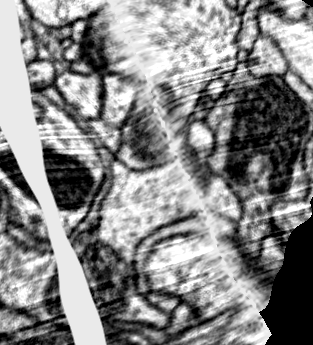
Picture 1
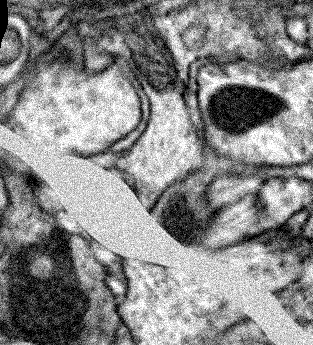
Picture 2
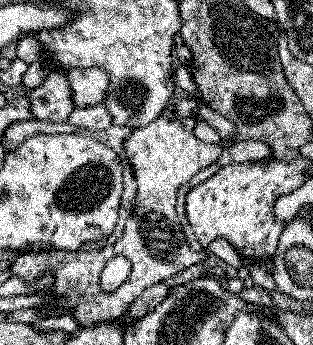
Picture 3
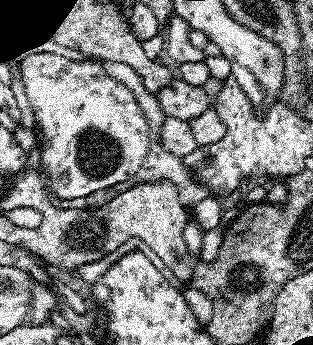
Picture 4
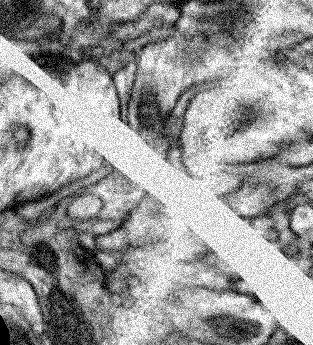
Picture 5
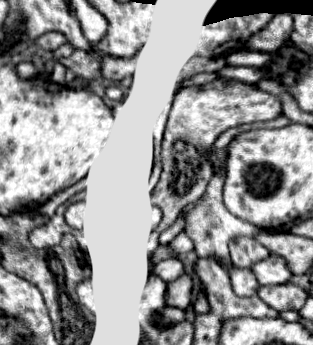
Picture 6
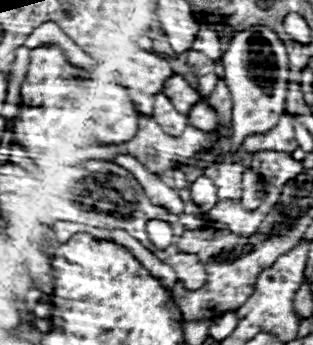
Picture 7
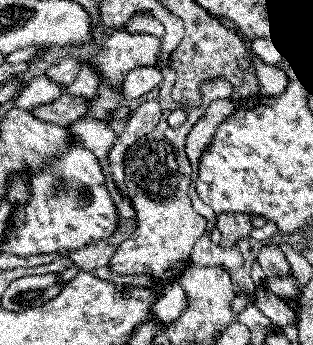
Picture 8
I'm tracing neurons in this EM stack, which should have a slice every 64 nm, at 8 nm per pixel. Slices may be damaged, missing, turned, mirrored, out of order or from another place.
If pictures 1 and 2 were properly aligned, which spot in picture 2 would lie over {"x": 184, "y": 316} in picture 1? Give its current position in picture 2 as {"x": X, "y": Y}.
{"x": 73, "y": 61}

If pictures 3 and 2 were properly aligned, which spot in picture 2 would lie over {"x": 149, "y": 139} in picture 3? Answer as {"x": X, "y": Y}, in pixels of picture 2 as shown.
{"x": 172, "y": 169}

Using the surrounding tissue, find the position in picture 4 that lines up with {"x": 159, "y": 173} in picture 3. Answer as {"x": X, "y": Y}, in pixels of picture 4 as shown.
{"x": 138, "y": 212}

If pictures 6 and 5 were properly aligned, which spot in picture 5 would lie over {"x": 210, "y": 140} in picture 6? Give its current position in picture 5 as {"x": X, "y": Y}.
{"x": 171, "y": 105}

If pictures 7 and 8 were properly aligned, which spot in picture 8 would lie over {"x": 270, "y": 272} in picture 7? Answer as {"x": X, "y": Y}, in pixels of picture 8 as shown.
{"x": 209, "y": 12}

